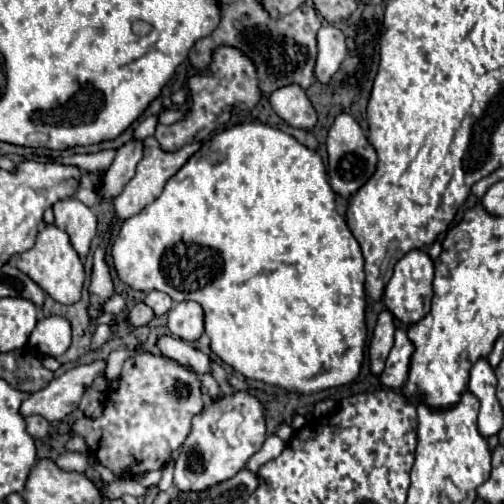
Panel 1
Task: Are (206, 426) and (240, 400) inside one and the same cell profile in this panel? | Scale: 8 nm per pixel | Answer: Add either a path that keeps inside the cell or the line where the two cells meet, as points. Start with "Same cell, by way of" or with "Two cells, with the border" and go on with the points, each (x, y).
Same cell, by way of (204, 422)

